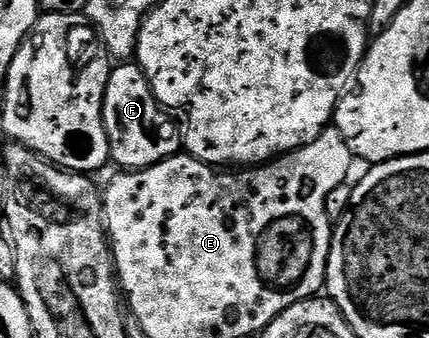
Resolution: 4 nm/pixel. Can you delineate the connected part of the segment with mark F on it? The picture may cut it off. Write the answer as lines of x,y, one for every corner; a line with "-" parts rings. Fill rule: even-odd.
121,63
109,74
103,99
103,123
109,140
112,164
125,171
146,169
158,165
169,157
178,156
183,149
183,133
172,121
170,114
162,109
151,91
149,81
141,66

